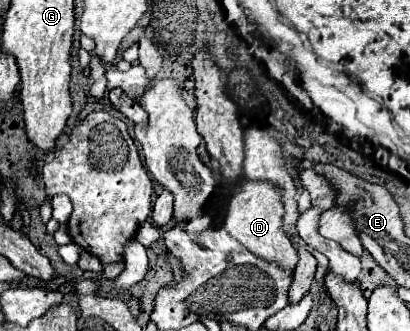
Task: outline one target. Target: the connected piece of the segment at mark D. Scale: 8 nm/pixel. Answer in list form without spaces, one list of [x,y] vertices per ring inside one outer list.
[[[245,180],[237,194],[229,200],[223,228],[241,244],[245,244],[253,254],[263,256],[265,260],[273,260],[281,264],[283,268],[295,268],[299,262],[299,254],[291,238],[283,230],[283,200],[281,200],[281,188],[271,182],[261,180]]]

